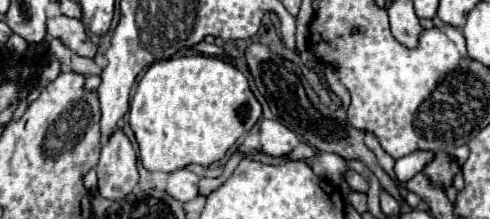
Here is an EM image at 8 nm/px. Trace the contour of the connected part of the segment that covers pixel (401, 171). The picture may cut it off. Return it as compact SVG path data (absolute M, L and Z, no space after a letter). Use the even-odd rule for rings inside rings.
M411 152L395 162L395 174L401 184L405 184L409 178L419 174L423 166L433 158L433 152Z

